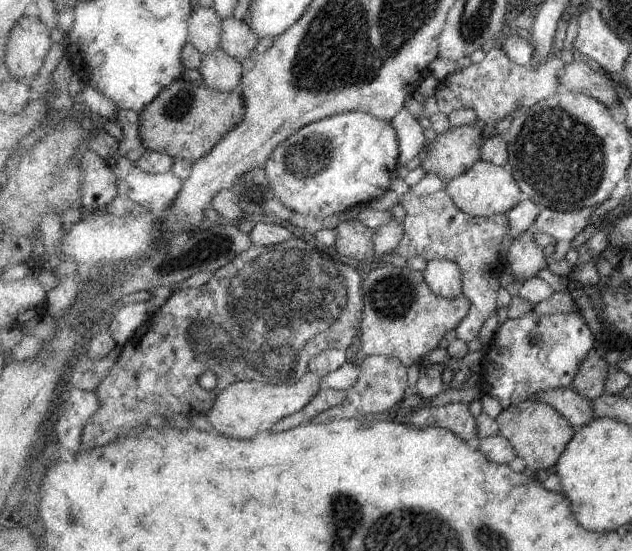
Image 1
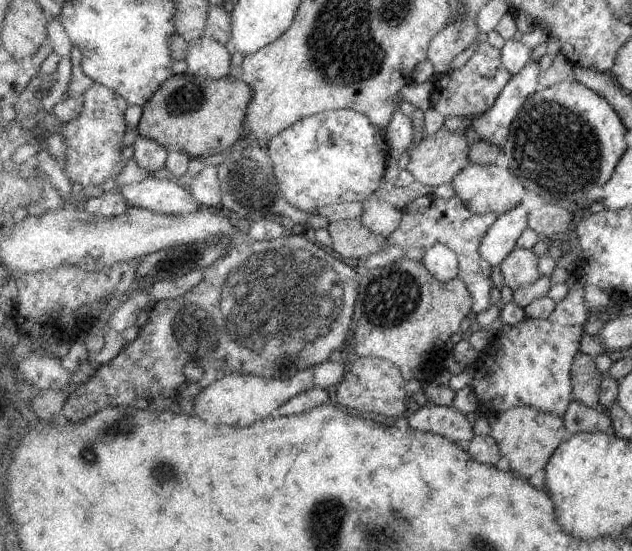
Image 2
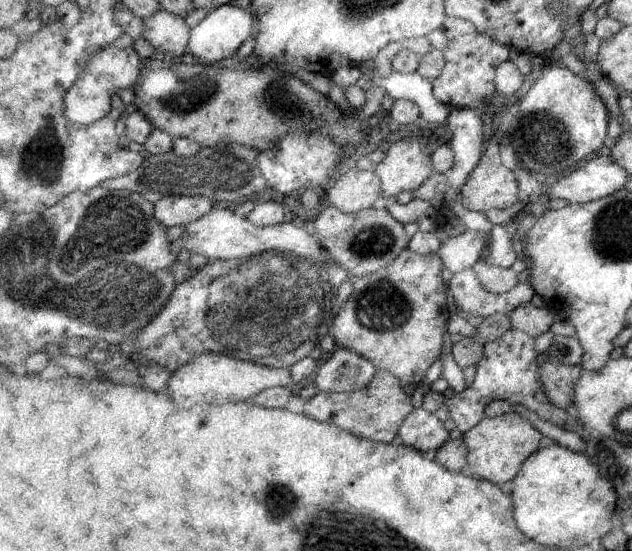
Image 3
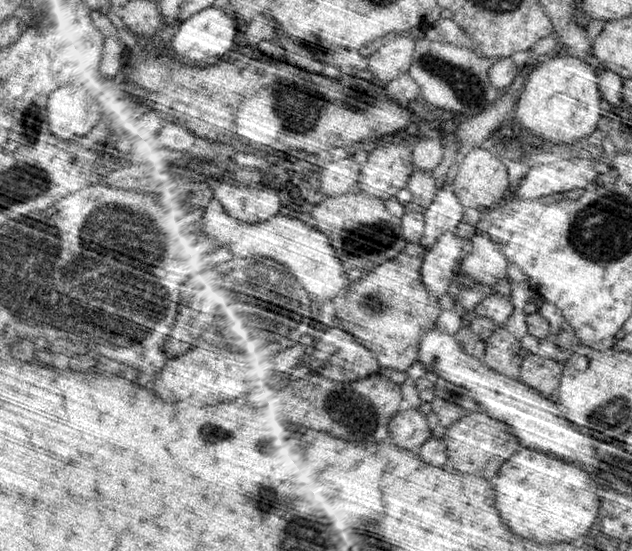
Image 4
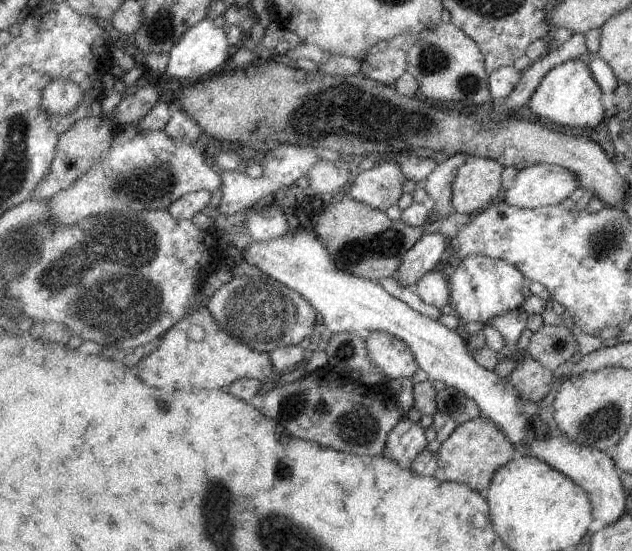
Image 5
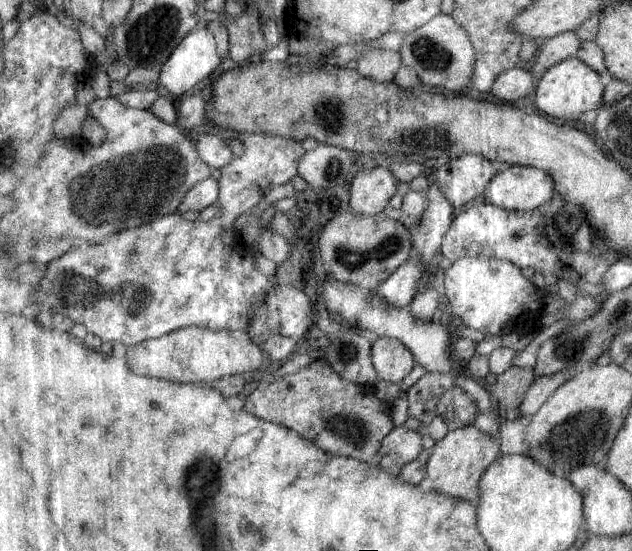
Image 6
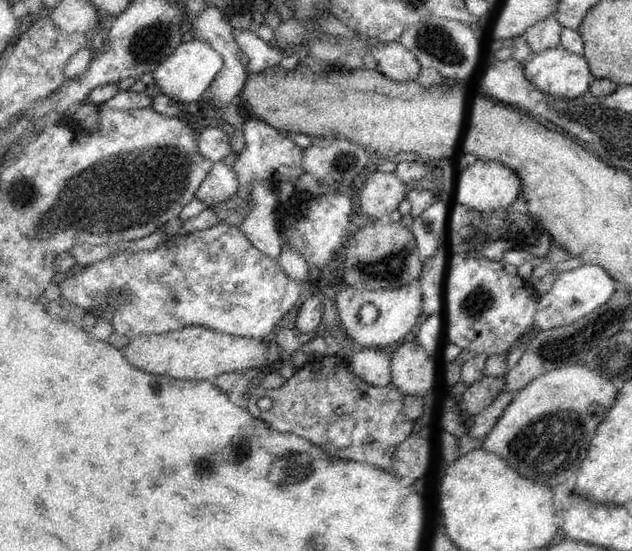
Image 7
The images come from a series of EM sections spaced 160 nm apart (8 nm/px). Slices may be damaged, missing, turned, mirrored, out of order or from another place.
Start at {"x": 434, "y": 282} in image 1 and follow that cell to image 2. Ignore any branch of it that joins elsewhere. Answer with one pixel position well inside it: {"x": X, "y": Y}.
{"x": 443, "y": 263}

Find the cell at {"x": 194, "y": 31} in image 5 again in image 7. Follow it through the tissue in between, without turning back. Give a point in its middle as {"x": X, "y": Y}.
{"x": 191, "y": 72}

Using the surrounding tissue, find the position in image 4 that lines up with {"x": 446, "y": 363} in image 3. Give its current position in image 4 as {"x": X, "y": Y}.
{"x": 442, "y": 357}

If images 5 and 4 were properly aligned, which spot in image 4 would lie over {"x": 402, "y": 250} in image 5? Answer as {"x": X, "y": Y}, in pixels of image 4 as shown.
{"x": 398, "y": 244}

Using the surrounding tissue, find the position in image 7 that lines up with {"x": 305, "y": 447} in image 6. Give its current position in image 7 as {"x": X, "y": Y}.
{"x": 320, "y": 449}

